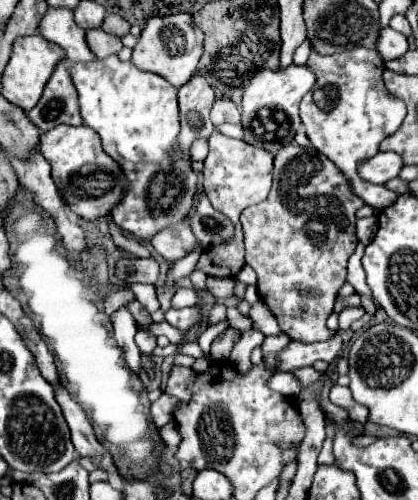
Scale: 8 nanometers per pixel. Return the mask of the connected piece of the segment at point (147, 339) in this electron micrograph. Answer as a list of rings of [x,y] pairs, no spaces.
[[[139,331],[139,333],[135,335],[135,343],[139,345],[139,349],[141,349],[145,355],[149,355],[149,353],[155,349],[155,345],[157,345],[157,337],[151,335],[151,333]]]

